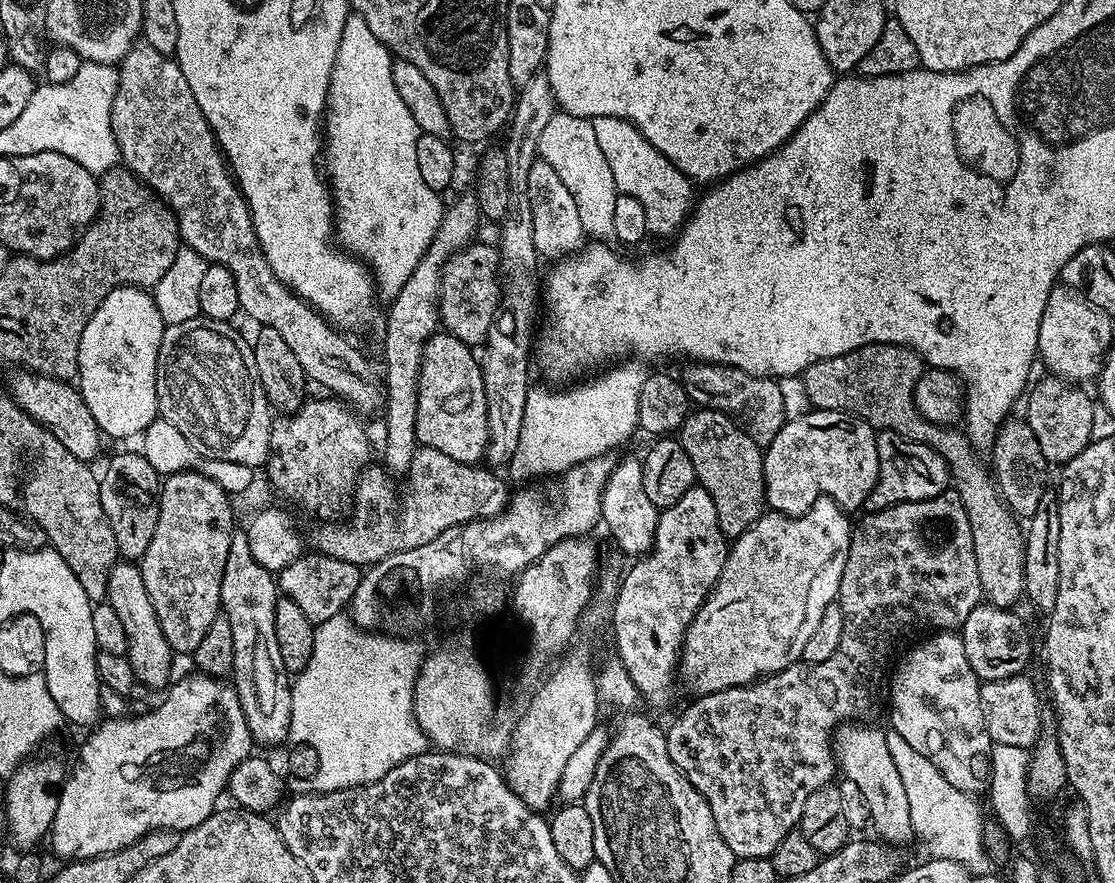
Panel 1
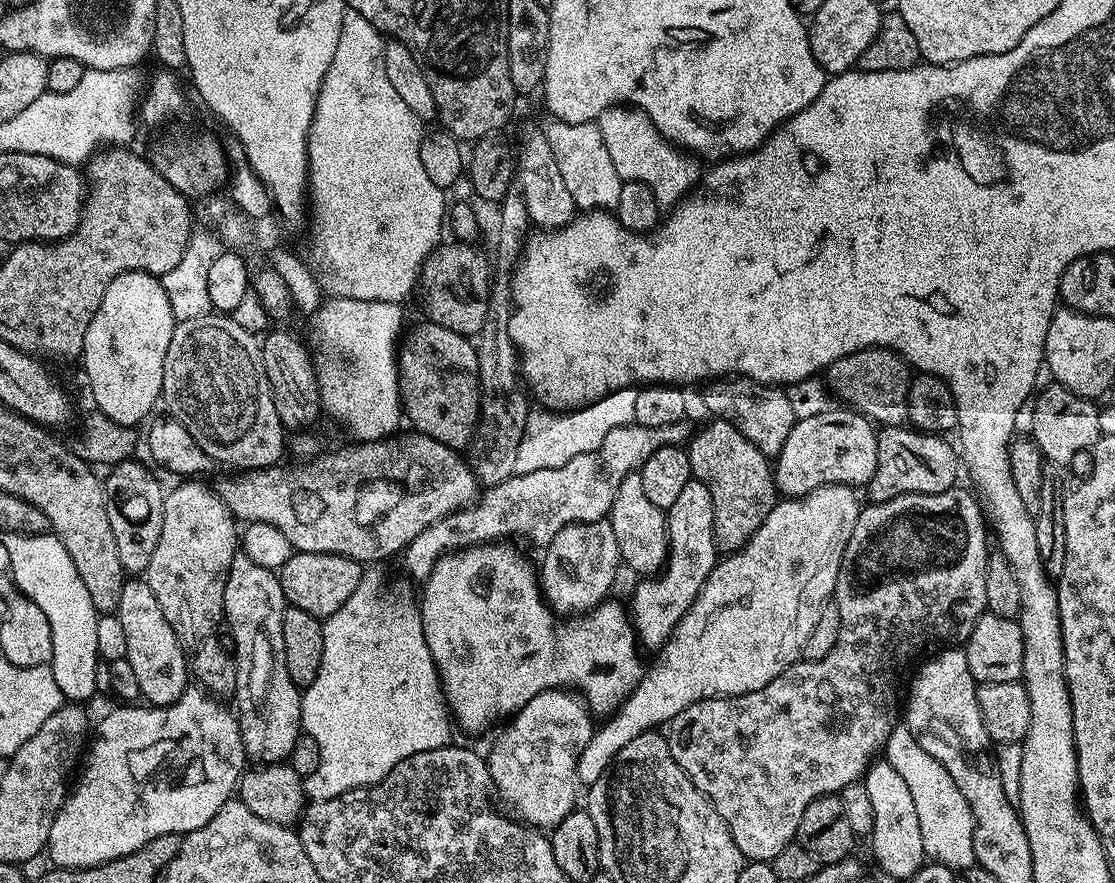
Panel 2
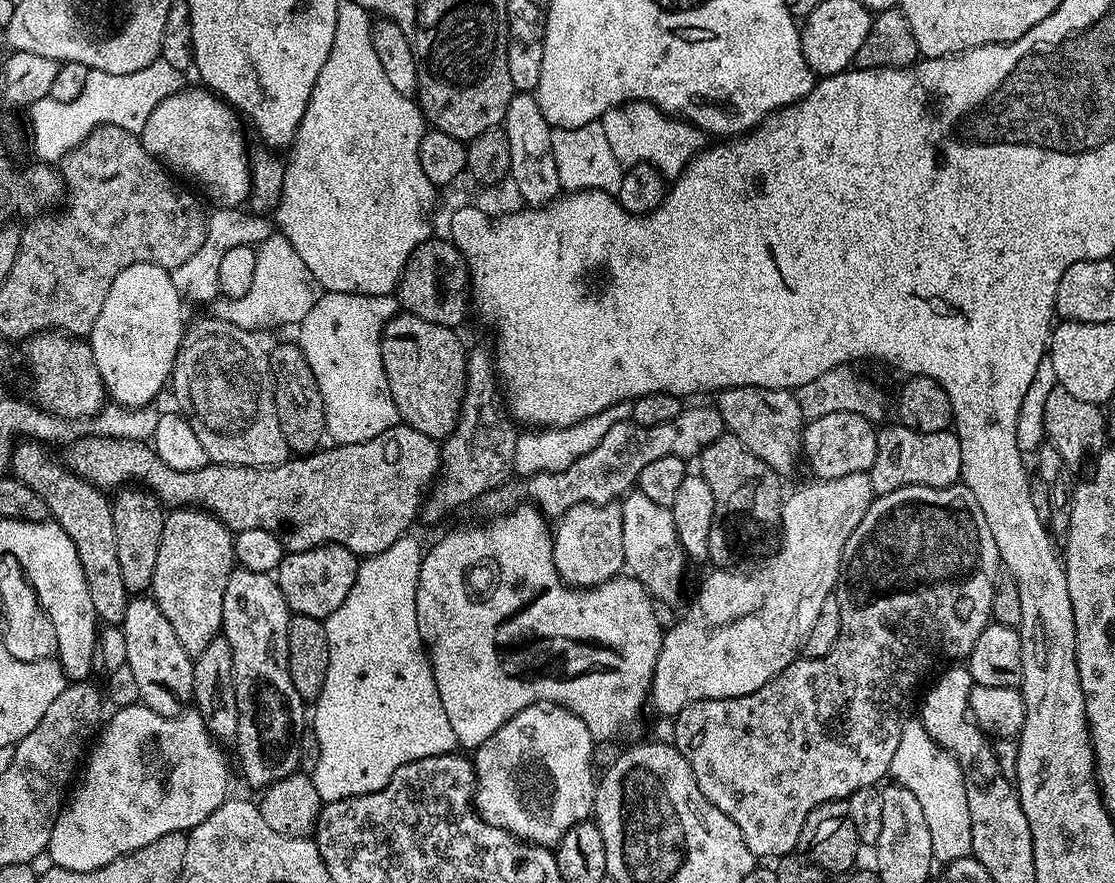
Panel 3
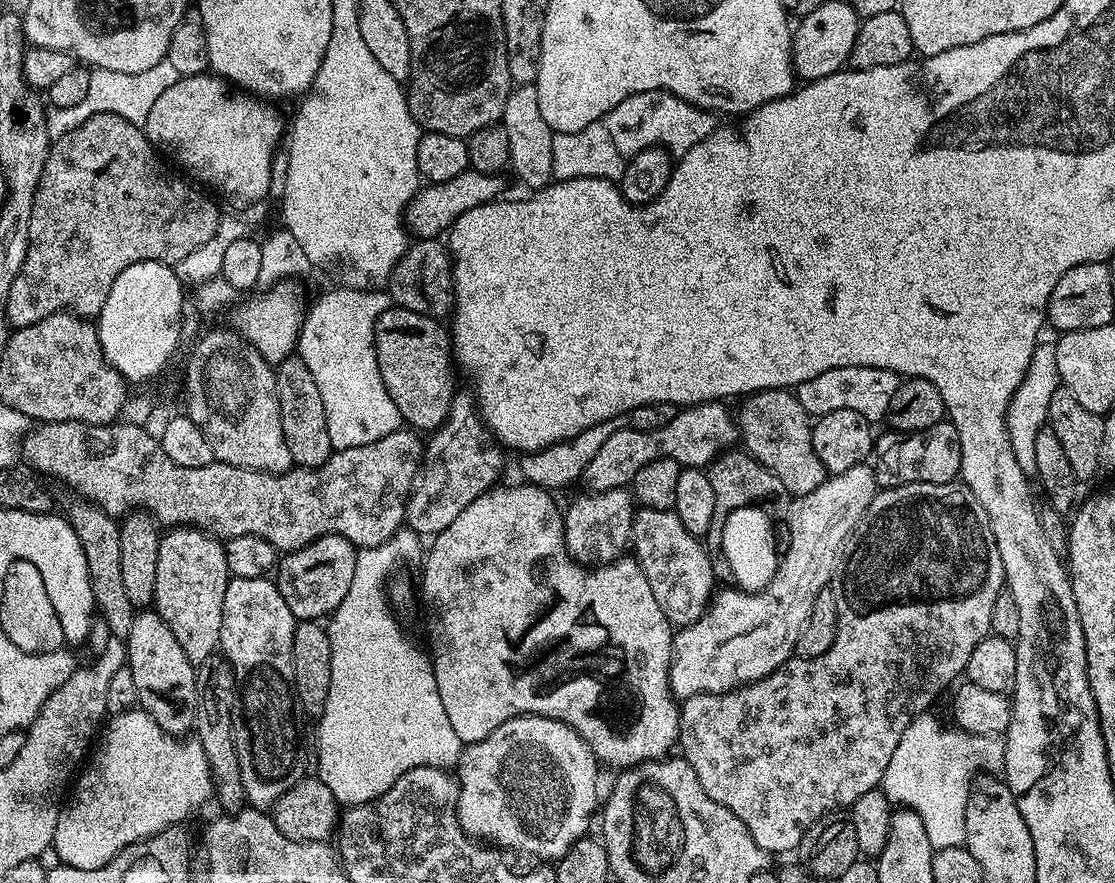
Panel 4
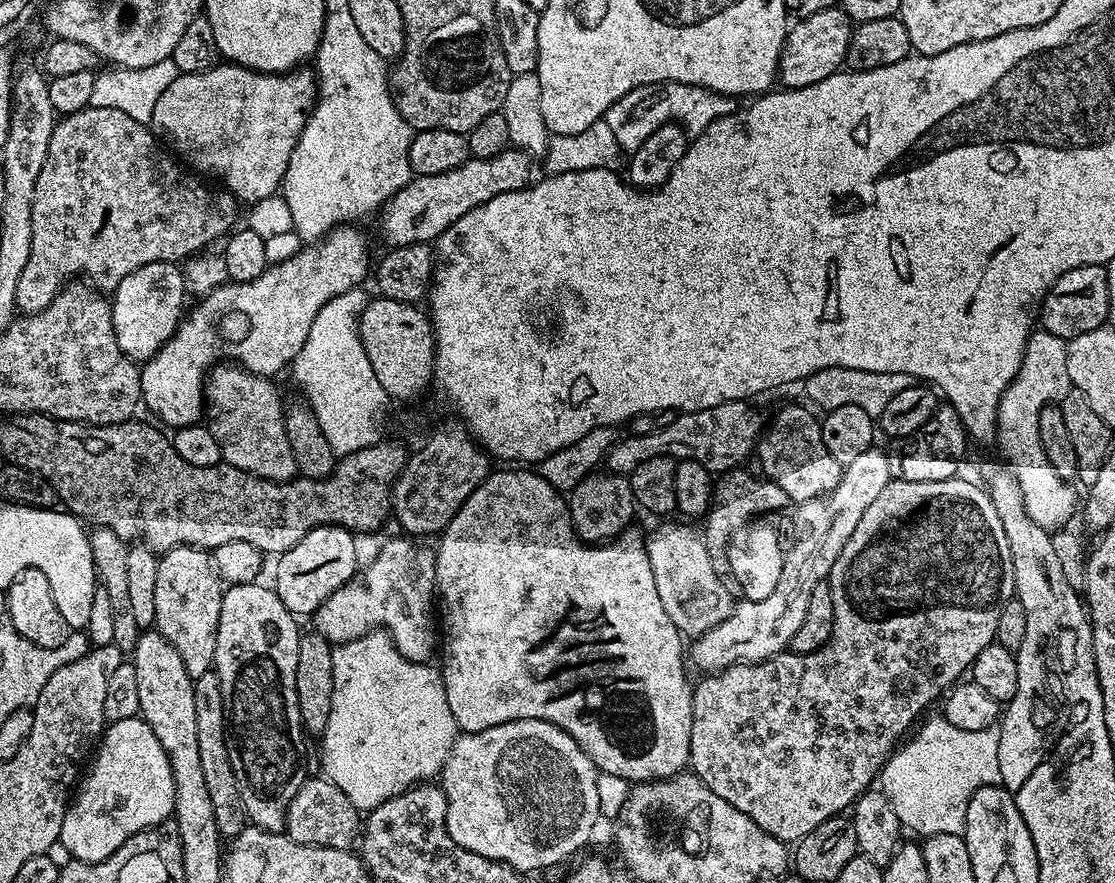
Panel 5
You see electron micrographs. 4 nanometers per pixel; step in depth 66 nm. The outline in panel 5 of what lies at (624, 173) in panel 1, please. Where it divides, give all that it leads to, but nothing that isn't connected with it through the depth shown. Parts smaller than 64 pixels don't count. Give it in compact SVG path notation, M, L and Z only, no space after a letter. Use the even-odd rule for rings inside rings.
M666 82L665 84L651 84L650 86L638 86L630 90L610 110L605 114L604 120L610 126L610 131L614 133L614 138L618 138L618 146L625 154L630 154L658 130L658 126L671 124L673 122L680 125L689 137L696 137L714 122L723 116L733 115L737 111L737 101L731 96L719 96L709 88L699 88L693 84L683 84L682 82Z

